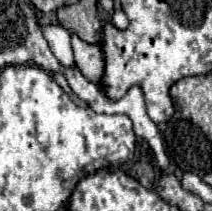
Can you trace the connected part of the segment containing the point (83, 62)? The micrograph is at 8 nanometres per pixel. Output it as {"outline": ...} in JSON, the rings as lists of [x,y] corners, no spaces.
{"outline":[[[72,35],[72,49],[74,49],[76,67],[82,71],[82,75],[88,81],[98,83],[104,73],[104,57],[100,45],[86,45],[82,39]]]}

